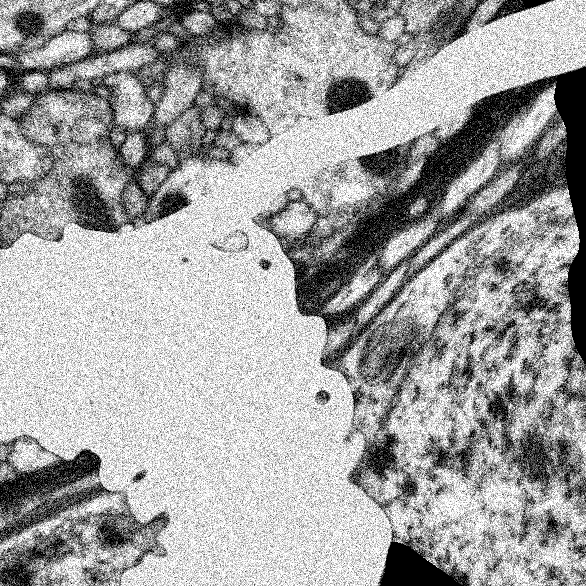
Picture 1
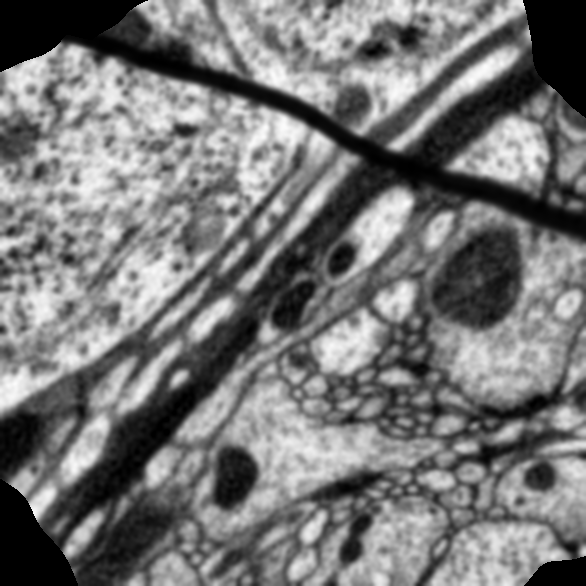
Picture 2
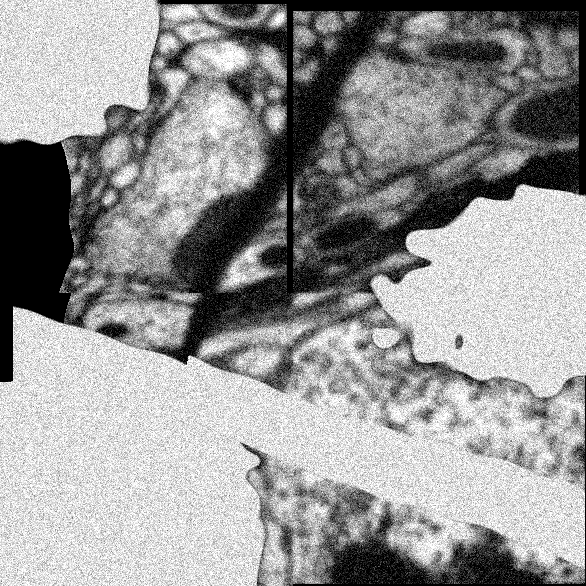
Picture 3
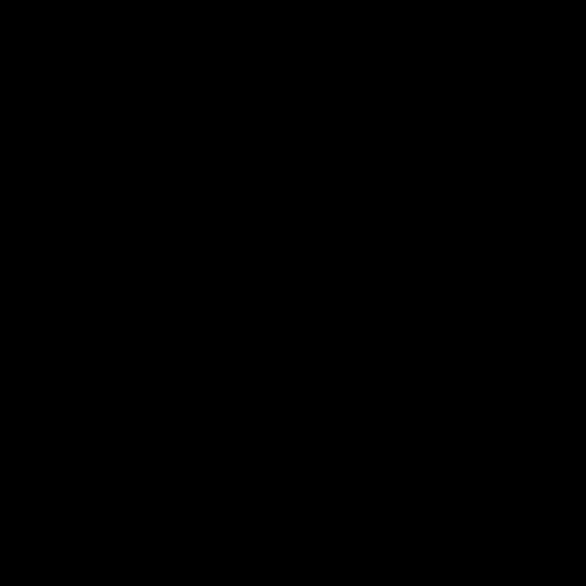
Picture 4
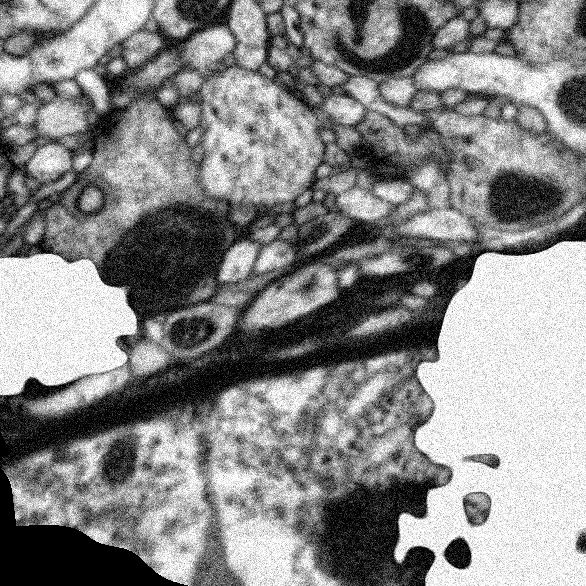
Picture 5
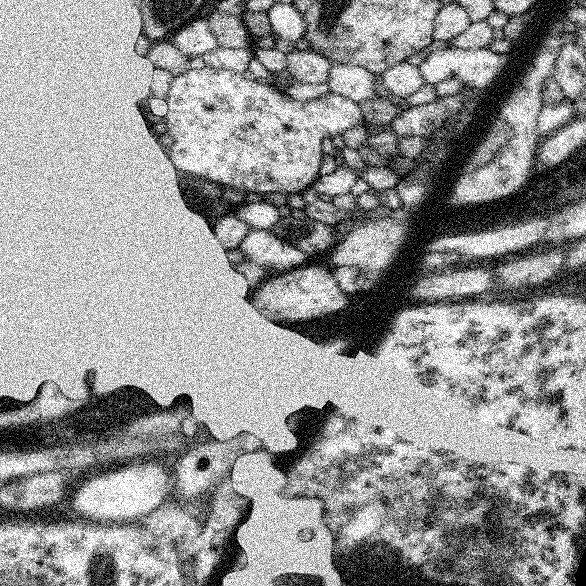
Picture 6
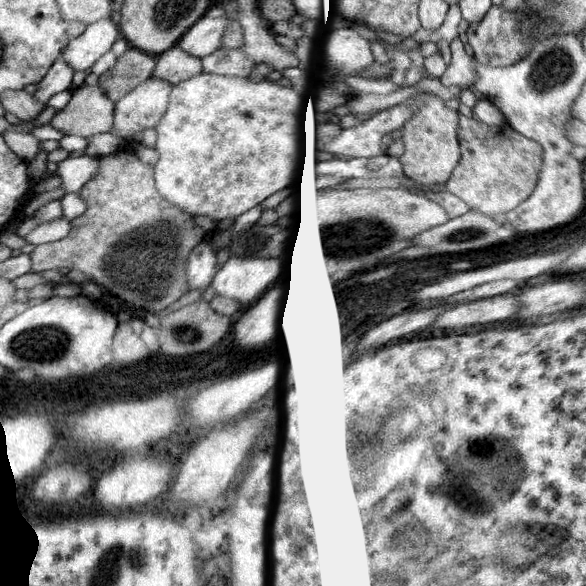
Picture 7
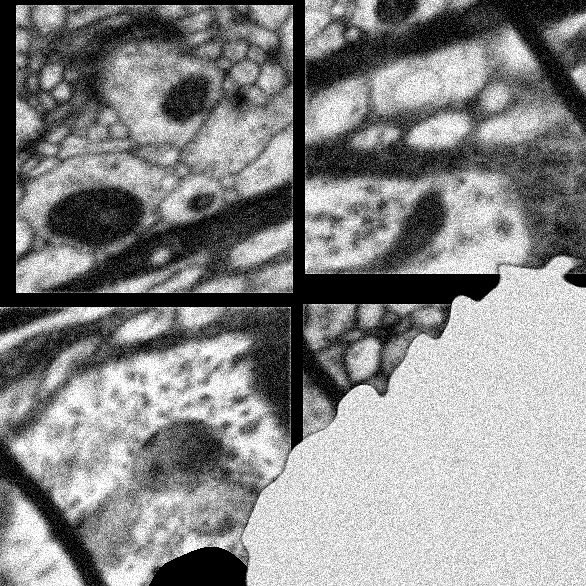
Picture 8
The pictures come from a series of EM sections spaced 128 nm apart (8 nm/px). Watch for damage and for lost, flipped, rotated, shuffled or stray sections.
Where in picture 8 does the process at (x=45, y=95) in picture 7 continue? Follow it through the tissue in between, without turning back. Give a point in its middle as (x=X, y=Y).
(x=372, y=309)

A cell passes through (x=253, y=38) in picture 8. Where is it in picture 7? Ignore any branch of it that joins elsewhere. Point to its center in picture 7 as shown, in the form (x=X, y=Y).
(x=462, y=69)

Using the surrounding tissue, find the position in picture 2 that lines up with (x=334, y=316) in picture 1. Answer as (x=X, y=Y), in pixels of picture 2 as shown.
(x=256, y=266)

